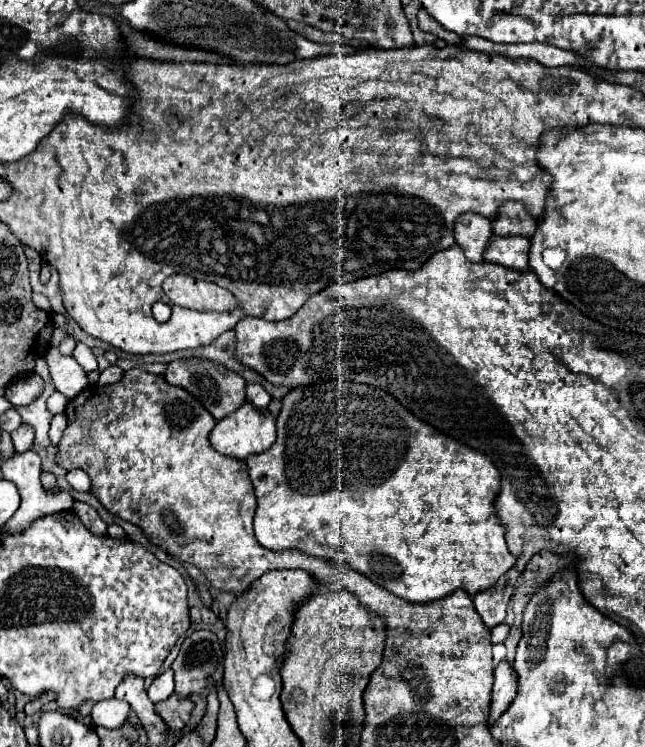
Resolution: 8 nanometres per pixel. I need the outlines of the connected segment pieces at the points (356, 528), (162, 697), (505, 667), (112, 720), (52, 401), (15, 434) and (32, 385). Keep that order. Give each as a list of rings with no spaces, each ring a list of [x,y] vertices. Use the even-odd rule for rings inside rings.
[[[330,381],[324,385],[298,387],[284,397],[282,411],[276,419],[276,429],[278,429],[278,437],[274,445],[266,453],[252,455],[246,461],[248,471],[252,471],[252,485],[254,485],[254,493],[258,501],[258,509],[254,517],[254,533],[262,547],[272,549],[272,551],[300,549],[314,557],[332,559],[342,565],[350,565],[352,569],[360,571],[370,581],[374,581],[376,585],[388,589],[390,593],[410,603],[438,601],[440,597],[446,597],[448,593],[454,593],[456,589],[464,589],[470,597],[474,597],[476,593],[482,593],[484,589],[490,589],[492,585],[496,585],[496,581],[516,565],[516,557],[512,557],[504,541],[504,527],[500,525],[492,507],[492,501],[496,493],[500,491],[498,469],[492,465],[492,461],[484,453],[448,439],[446,435],[438,433],[434,427],[406,413],[406,409],[386,391],[370,387],[370,385],[350,383],[350,381]]]
[[[172,669],[160,673],[152,685],[148,687],[148,697],[152,703],[160,703],[160,701],[166,701],[174,691],[174,673]]]
[[[502,661],[494,669],[494,689],[492,689],[492,705],[488,715],[488,725],[492,725],[508,707],[508,703],[516,697],[516,673],[512,667]]]
[[[106,699],[106,701],[100,701],[94,705],[92,721],[96,727],[116,729],[116,727],[124,725],[124,721],[128,719],[128,713],[130,713],[130,705],[126,701]]]
[[[58,391],[54,393],[48,398],[48,410],[52,415],[64,412],[69,401],[62,393]]]
[[[22,423],[16,431],[12,431],[12,441],[14,441],[14,447],[16,447],[18,453],[32,449],[32,441],[34,441],[32,427],[26,425],[26,423]]]
[[[26,375],[6,387],[6,399],[12,406],[29,405],[40,395],[42,391],[42,379],[38,375]]]

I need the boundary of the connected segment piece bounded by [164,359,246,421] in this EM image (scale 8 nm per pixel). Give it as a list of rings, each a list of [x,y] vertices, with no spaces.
[[[178,359],[178,361],[172,361],[164,373],[164,379],[170,383],[170,385],[178,385],[178,387],[184,387],[186,391],[190,391],[206,409],[208,413],[220,421],[224,417],[228,417],[230,413],[234,413],[240,405],[244,405],[246,401],[246,381],[228,371],[224,365],[218,365],[218,363],[212,363],[208,359]]]

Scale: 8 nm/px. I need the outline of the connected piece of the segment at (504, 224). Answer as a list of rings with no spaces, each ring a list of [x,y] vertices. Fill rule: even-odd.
[[[516,201],[504,203],[500,207],[500,217],[492,221],[492,229],[500,237],[532,237],[532,233],[536,233],[536,225],[538,221],[524,209],[524,205]]]

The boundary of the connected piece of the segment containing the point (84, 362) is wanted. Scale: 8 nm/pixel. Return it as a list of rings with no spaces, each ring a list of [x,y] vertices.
[[[76,343],[76,349],[73,350],[72,356],[78,361],[84,371],[94,371],[98,367],[94,353],[84,343]]]

